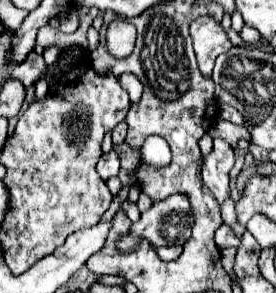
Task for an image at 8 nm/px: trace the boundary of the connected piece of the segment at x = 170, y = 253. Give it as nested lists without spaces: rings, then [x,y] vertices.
[[[176,244],[176,246],[160,246],[156,248],[156,254],[162,258],[162,260],[174,260],[182,254],[182,244]]]

